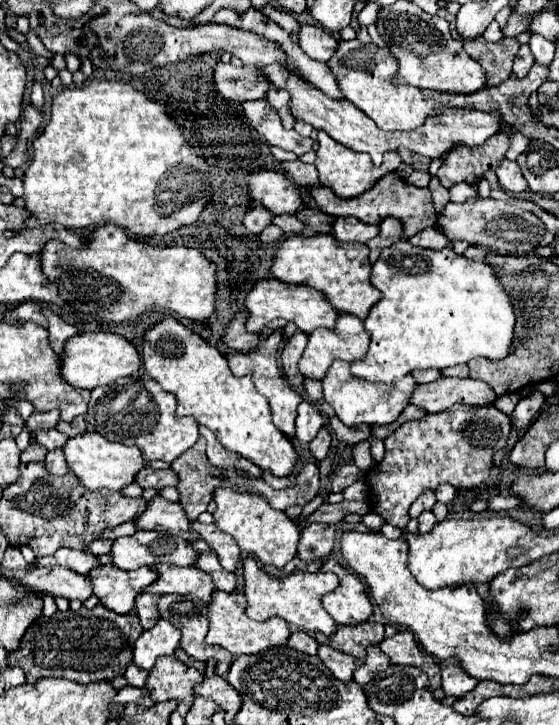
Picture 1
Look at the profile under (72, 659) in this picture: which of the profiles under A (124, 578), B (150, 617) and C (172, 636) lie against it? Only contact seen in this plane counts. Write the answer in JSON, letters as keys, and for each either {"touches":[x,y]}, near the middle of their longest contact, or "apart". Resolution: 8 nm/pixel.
{"A":{"touches":[115,611]},"B":{"touches":[139,619]},"C":{"touches":[133,646]}}

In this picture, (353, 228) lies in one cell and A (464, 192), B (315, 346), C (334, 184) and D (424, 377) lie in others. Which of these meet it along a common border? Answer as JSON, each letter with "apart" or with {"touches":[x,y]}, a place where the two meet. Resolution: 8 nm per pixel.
{"A":"apart","B":"apart","C":"apart","D":"apart"}

